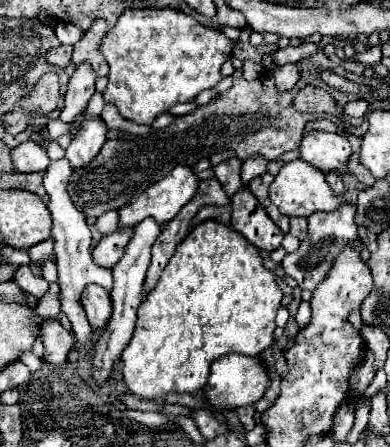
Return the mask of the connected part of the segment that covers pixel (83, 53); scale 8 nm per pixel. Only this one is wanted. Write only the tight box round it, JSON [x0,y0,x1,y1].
[73,20,109,78]

